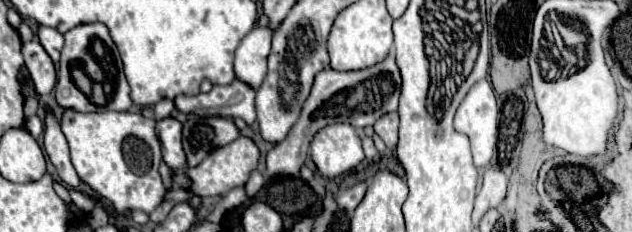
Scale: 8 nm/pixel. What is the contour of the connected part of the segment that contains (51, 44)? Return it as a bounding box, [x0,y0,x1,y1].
[38,26,64,64]

